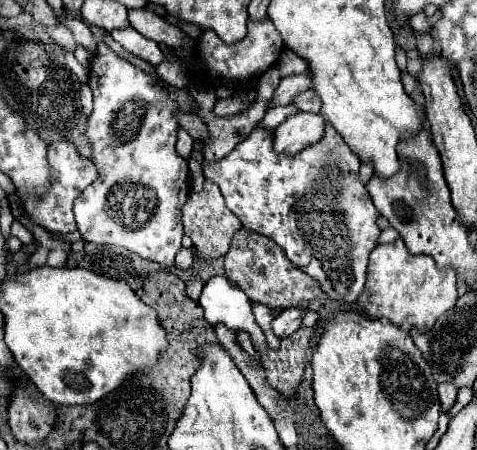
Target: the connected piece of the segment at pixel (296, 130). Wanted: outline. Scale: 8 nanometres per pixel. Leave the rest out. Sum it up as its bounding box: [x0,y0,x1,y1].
[273,113,325,155]

